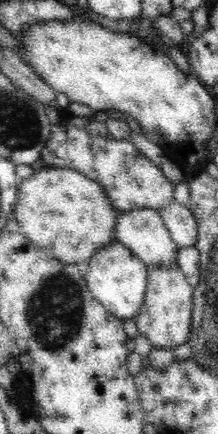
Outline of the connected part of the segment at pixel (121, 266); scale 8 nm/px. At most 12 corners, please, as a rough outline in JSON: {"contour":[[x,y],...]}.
{"contour":[[118,241],[84,265],[90,293],[126,320],[145,300],[149,267]]}

